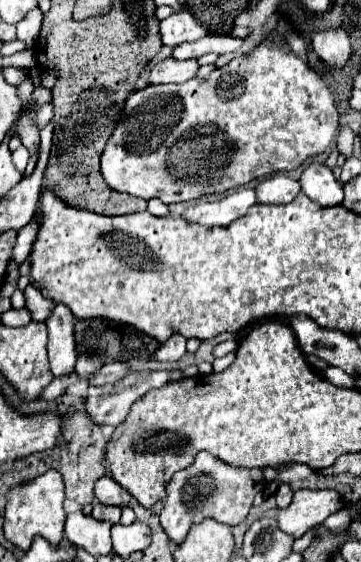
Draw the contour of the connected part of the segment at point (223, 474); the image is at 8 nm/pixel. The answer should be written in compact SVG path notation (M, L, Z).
M202 451L198 453L190 467L178 471L168 483L166 487L168 499L160 513L162 529L166 531L168 539L174 545L180 545L186 539L190 527L194 523L200 523L202 519L216 519L218 523L224 523L228 527L240 525L246 519L254 497L260 493L262 481L264 481L262 469L232 467L216 459L214 455Z

